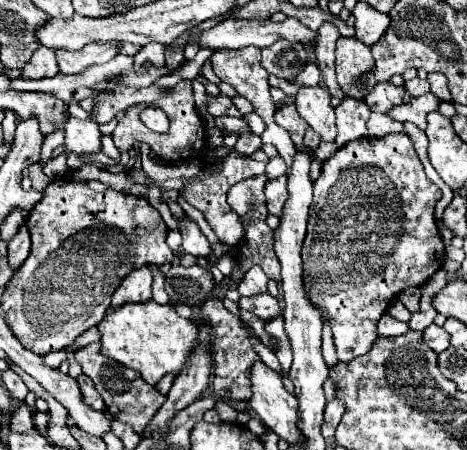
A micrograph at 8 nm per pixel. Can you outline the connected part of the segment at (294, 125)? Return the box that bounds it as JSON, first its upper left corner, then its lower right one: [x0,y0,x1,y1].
[274,103,308,145]

